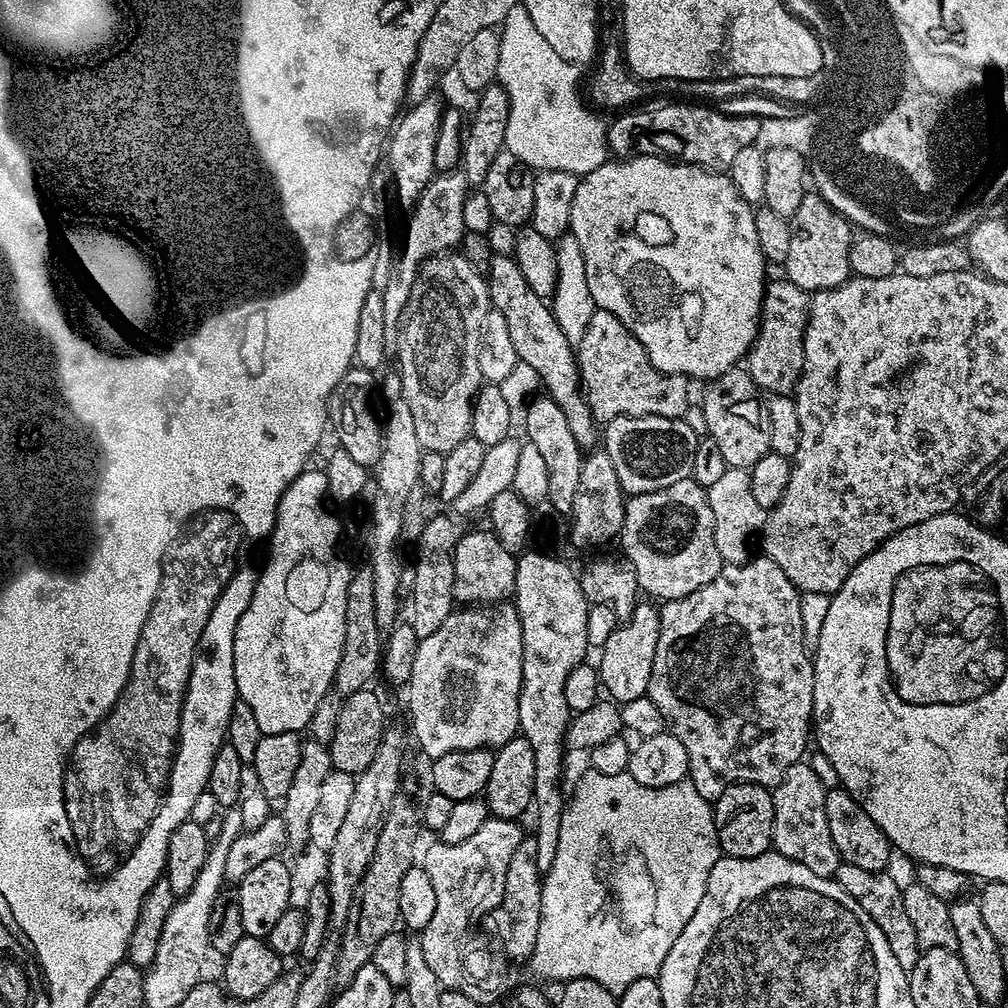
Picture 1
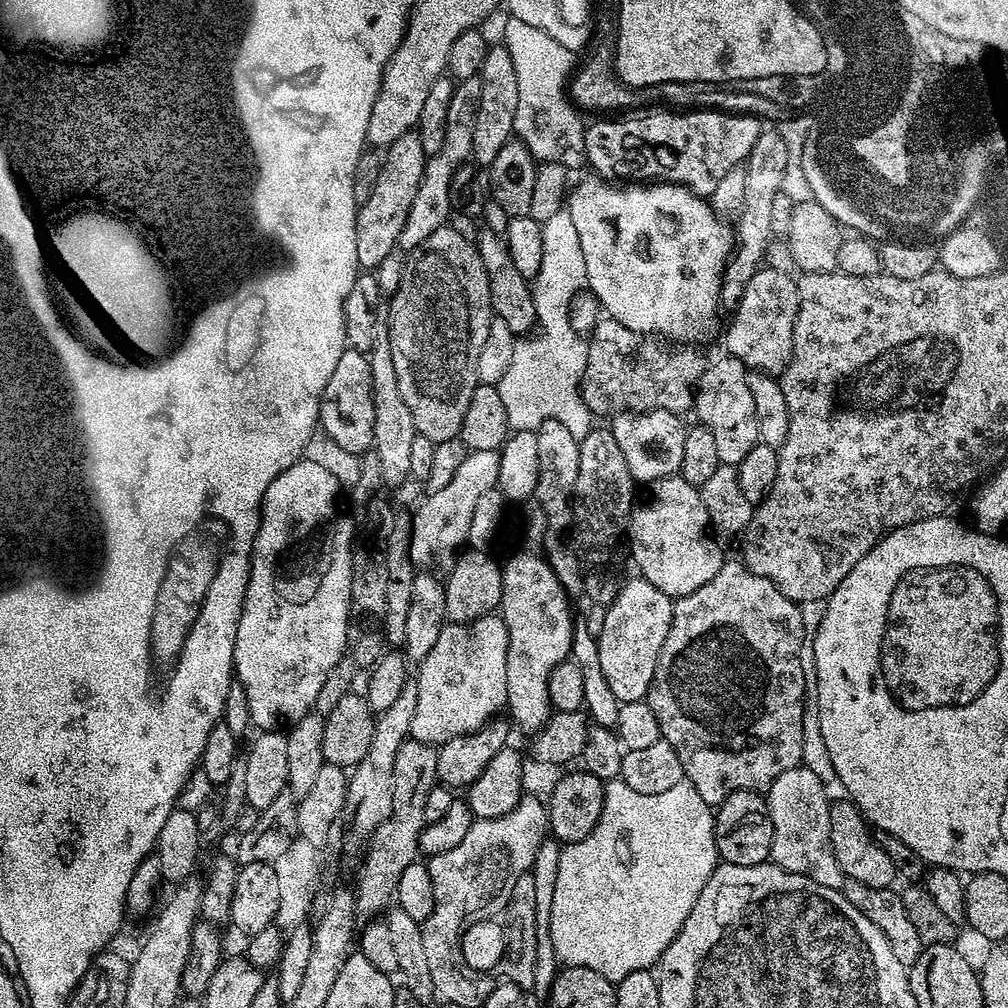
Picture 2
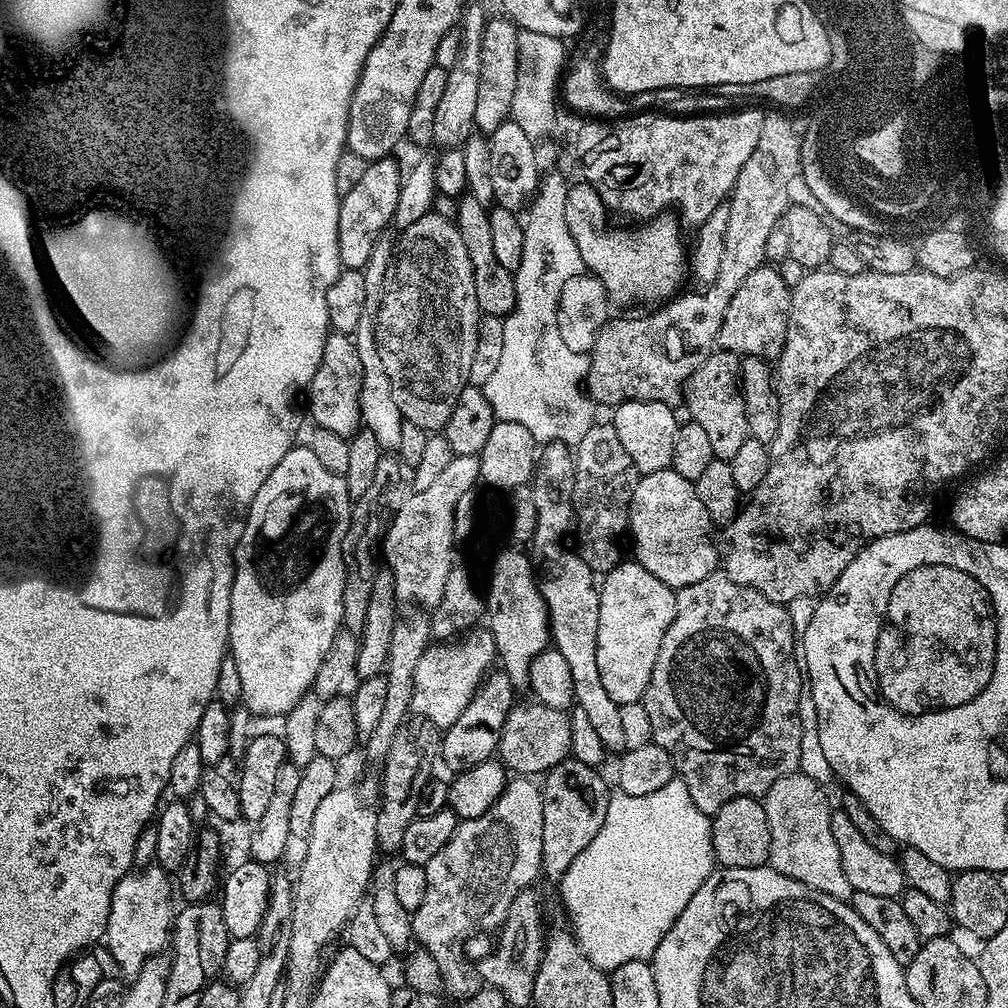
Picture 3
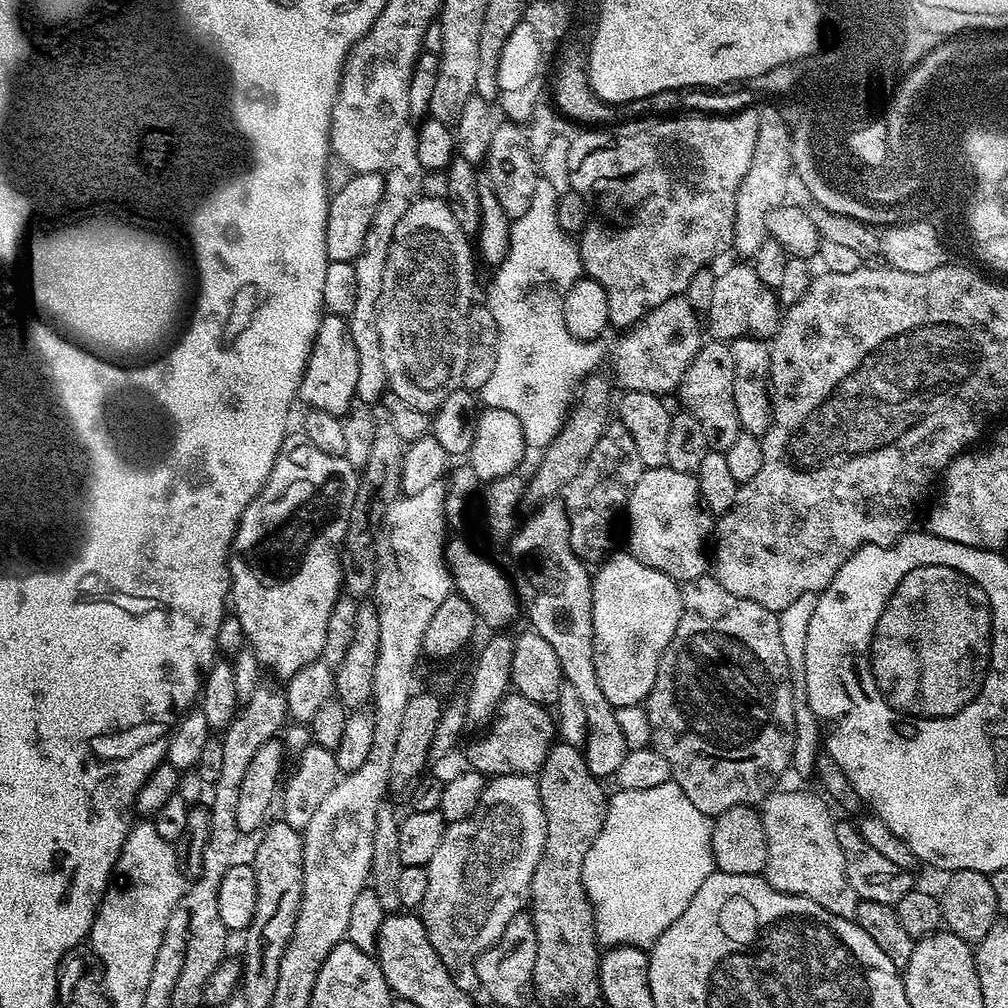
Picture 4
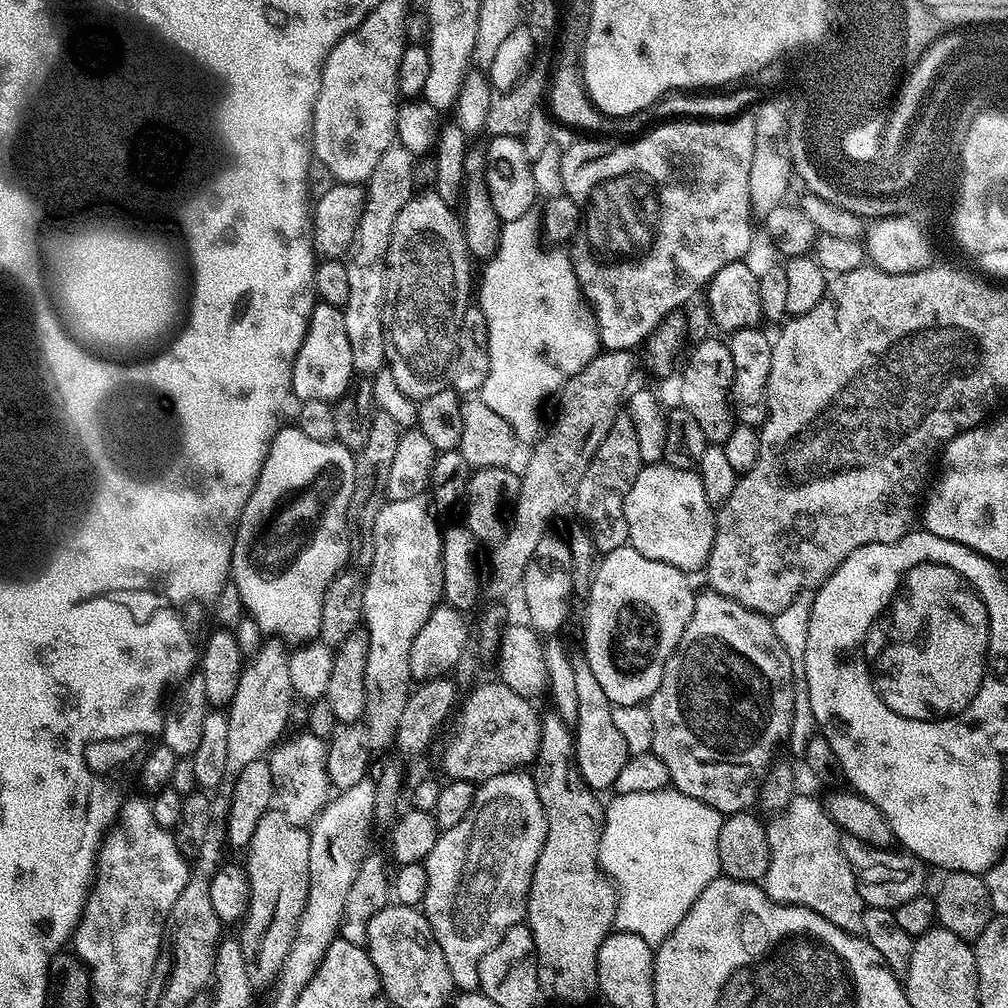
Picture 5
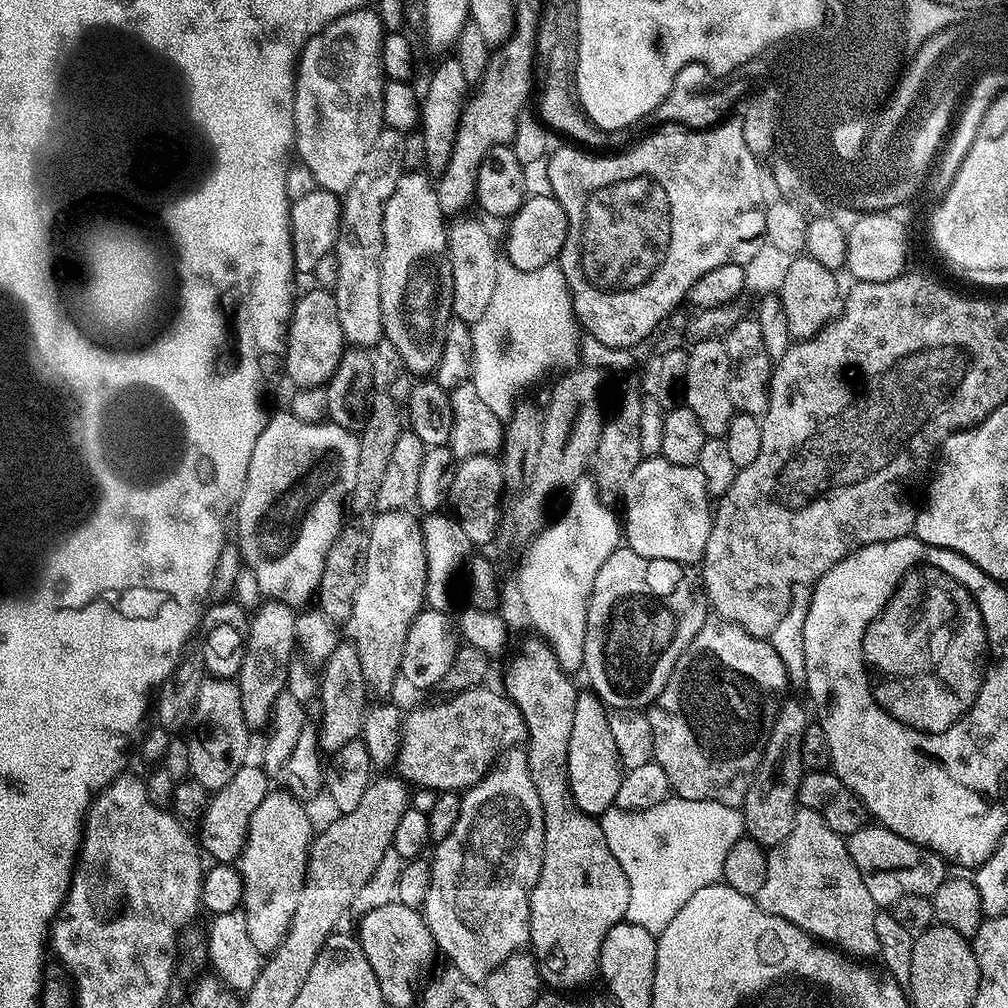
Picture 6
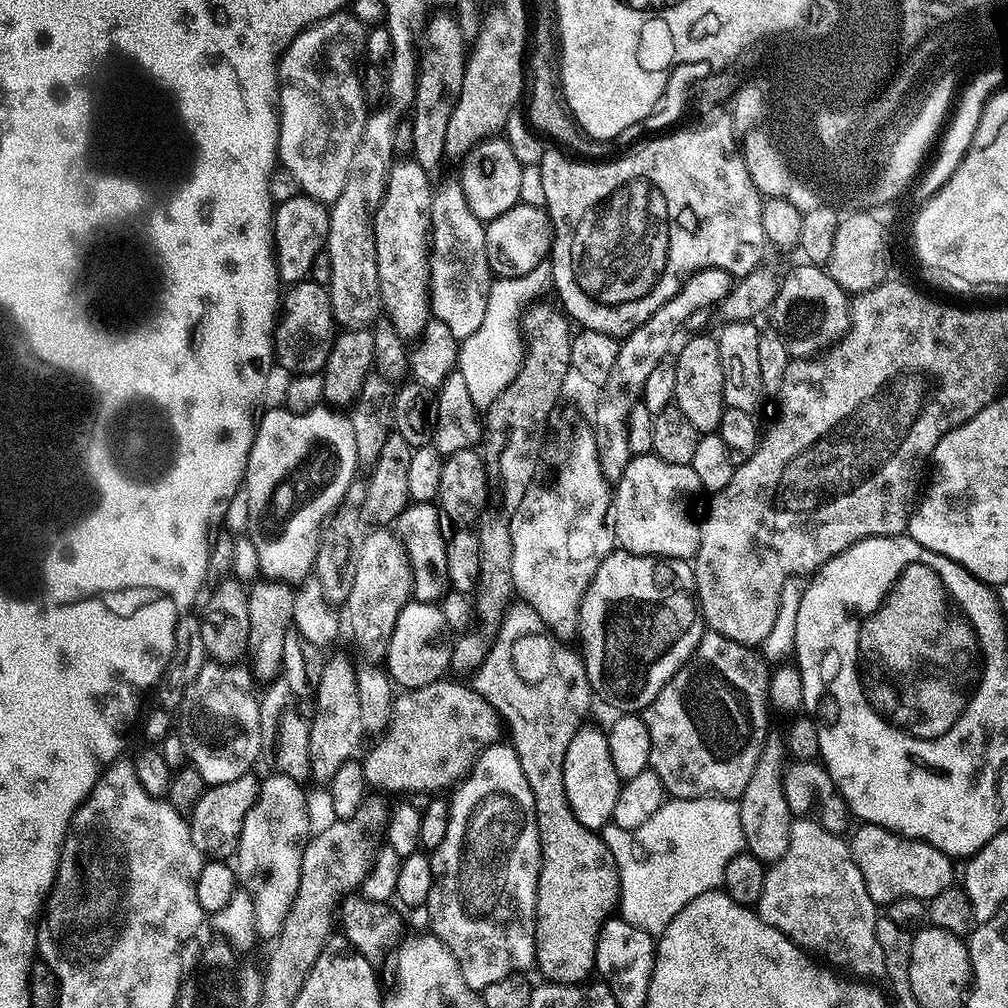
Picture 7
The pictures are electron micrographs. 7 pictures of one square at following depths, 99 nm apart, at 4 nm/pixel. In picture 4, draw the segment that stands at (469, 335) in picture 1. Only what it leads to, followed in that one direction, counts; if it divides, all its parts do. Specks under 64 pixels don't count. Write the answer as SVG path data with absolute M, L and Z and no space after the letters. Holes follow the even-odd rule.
M424 197L413 199L410 210L398 218L398 226L394 226L394 238L388 247L386 254L386 274L382 274L382 294L378 298L376 307L376 317L378 318L378 338L382 342L382 366L386 366L386 378L390 392L396 395L401 403L406 407L412 407L414 410L425 412L427 414L435 413L437 408L450 398L459 388L464 387L464 375L466 374L466 358L470 354L468 345L468 311L473 306L476 292L476 264L474 259L474 248L470 245L470 237L458 226L458 221L450 210L447 199L438 197Z

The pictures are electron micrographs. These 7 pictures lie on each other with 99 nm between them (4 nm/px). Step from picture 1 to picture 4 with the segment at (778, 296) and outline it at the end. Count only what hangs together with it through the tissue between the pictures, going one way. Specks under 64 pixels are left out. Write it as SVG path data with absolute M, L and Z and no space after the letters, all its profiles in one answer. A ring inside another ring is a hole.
M747 263L736 264L733 268L728 268L724 273L719 273L716 276L716 281L714 282L714 290L712 291L711 297L706 305L706 311L708 311L708 316L712 319L712 332L710 328L710 336L712 340L722 340L725 342L731 342L742 338L743 336L759 336L761 338L771 338L776 335L776 329L780 327L780 318L782 315L782 305L778 299L777 293L773 289L766 286L766 282L762 282L762 278L758 278L758 274L755 269L749 266Z

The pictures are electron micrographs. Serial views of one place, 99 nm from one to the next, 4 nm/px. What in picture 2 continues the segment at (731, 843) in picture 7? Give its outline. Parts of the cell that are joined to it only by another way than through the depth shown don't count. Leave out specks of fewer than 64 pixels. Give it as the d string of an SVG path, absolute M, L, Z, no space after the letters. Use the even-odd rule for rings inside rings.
M619 778L610 780L604 786L604 805L602 806L602 814L598 818L598 822L594 826L594 830L590 830L590 834L586 834L581 840L575 840L572 844L567 845L561 851L560 861L558 862L558 883L554 886L554 906L550 906L550 938L554 942L554 950L556 951L557 961L563 962L565 965L574 968L585 968L586 970L594 970L598 974L602 974L607 980L619 982L622 978L626 978L626 974L634 974L643 968L651 969L653 965L663 956L664 951L670 946L670 942L674 942L674 938L682 930L682 926L686 922L686 918L690 918L690 910L694 910L694 902L698 902L698 894L702 894L702 890L708 885L708 880L712 876L712 871L716 869L718 857L716 855L716 822L714 819L713 809L706 802L702 802L702 794L698 794L698 790L694 790L694 786L689 784L687 780L682 779L678 782L678 786L674 786L671 790L665 790L662 794L638 794L638 790L630 790L630 786L626 786L626 782Z

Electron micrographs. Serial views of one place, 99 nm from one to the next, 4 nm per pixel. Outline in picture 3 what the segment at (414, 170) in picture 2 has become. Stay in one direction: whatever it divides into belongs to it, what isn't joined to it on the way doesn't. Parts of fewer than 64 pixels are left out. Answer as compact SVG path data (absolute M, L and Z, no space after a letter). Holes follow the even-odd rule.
M385 158L371 161L365 167L362 179L343 193L338 220L338 252L344 268L363 269L368 263L374 246L389 231L388 223L393 223L403 184L404 176L400 172L399 162L396 158Z

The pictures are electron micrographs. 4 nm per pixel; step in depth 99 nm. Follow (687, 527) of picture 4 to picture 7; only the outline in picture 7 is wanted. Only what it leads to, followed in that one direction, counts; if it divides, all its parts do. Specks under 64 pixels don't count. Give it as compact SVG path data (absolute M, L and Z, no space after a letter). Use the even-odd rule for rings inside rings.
M655 454L633 456L624 467L620 480L615 481L610 527L615 543L625 552L639 556L659 556L669 560L688 560L695 557L700 549L700 524L692 521L688 513L688 503L695 492L701 491L698 474L694 474L691 464L675 464L658 458Z

